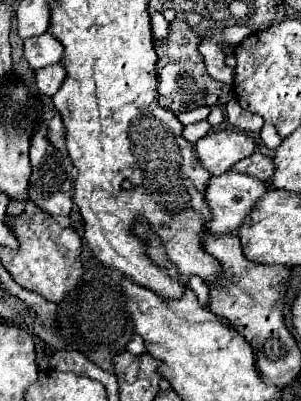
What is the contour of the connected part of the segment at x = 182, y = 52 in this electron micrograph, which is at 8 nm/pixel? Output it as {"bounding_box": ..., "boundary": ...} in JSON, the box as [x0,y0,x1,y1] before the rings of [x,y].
{"bounding_box":[156,21,234,115],"boundary":[[[172,21],[168,39],[164,43],[156,41],[156,55],[158,55],[156,73],[158,73],[158,95],[160,95],[158,103],[176,115],[180,111],[190,111],[202,105],[208,107],[226,105],[234,97],[232,85],[222,85],[206,73],[202,55],[198,53],[198,43],[200,37],[184,21]]]}

